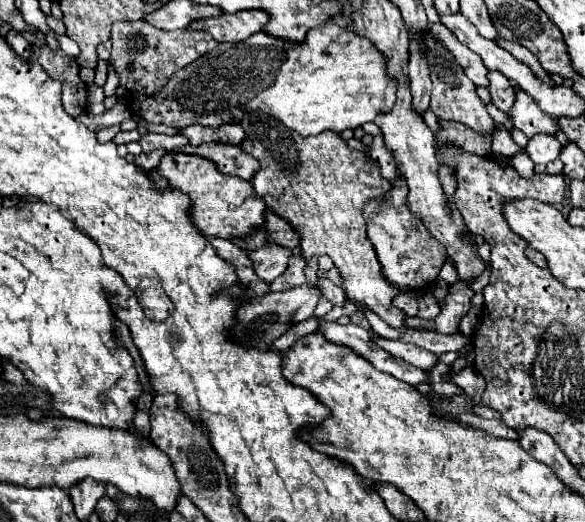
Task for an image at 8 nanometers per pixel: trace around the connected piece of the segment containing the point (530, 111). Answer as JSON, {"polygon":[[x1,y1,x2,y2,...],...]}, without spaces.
{"polygon":[[523,89,515,91,515,103,509,111,509,119,515,129,521,129,527,137,533,137,537,133,553,135,559,127,555,119,547,113,543,113,535,103,533,97,529,97]]}

